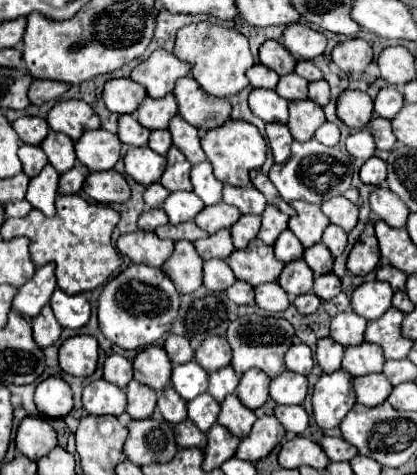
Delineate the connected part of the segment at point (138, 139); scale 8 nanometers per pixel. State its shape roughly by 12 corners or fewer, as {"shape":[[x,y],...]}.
{"shape":[[122,115],[118,137],[128,147],[144,147],[150,131],[134,115]]}

